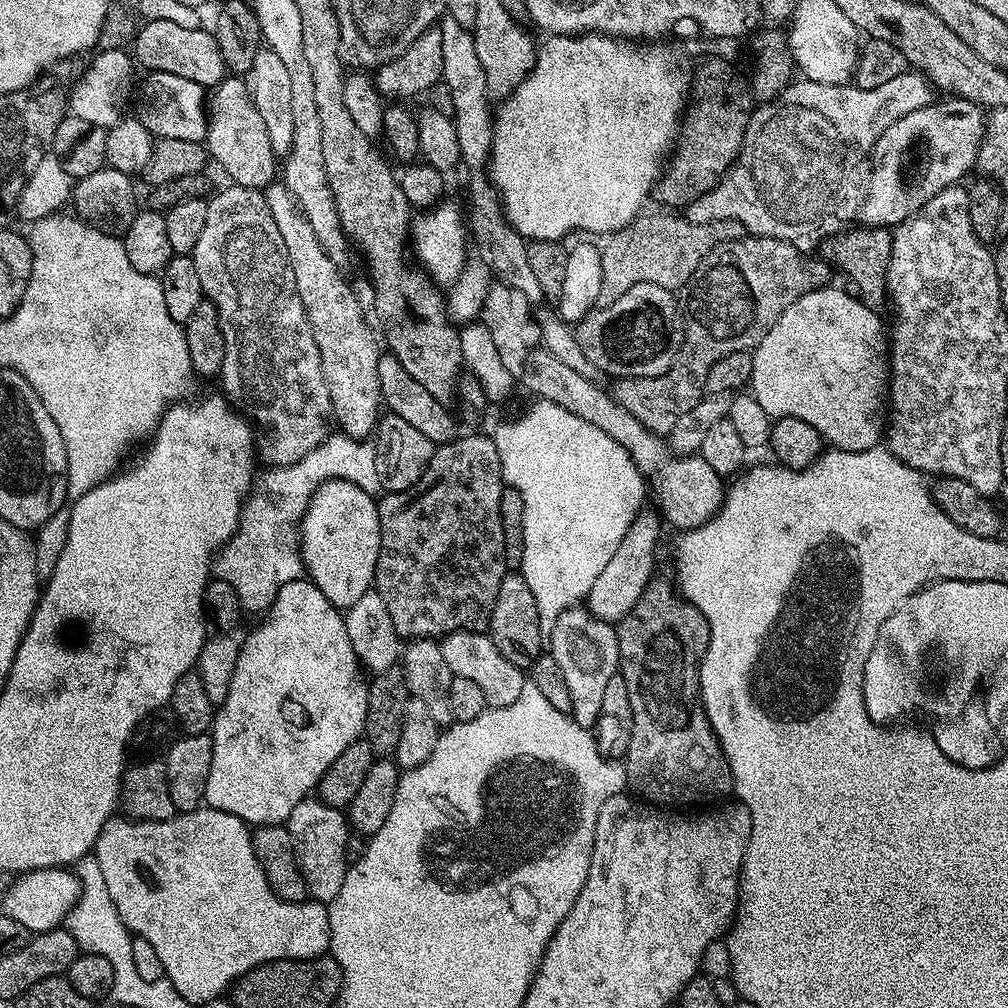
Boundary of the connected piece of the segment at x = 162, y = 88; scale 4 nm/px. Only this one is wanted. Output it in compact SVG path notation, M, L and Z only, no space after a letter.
M148 72L145 75L145 80L142 79L138 84L138 91L134 96L134 115L136 119L142 122L142 126L146 126L146 130L150 130L153 138L183 138L185 142L201 142L205 139L208 131L208 114L206 111L206 89L203 88L198 82L190 82L190 78L178 78L178 74L166 74L165 72Z

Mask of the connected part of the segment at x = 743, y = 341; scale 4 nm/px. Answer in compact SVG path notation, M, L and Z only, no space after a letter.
M744 235L741 240L727 240L702 262L682 289L684 341L674 362L654 378L622 376L617 381L614 398L638 422L659 436L666 436L682 414L692 410L705 395L710 366L726 354L746 352L766 338L770 326L782 318L790 305L815 288L829 283L833 269L824 258L811 260L790 240Z

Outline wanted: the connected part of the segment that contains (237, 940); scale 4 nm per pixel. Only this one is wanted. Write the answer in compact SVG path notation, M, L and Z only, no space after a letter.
M207 806L195 812L181 812L168 820L133 820L116 814L98 834L94 859L102 869L118 918L122 918L129 932L154 946L166 979L193 1006L208 1004L223 992L225 995L237 978L266 962L313 960L329 951L327 907L311 898L298 904L278 898L270 890L262 866L258 866L249 825L234 814Z

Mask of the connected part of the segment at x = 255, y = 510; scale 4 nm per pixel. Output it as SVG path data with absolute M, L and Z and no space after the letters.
M343 434L329 435L296 464L272 466L264 471L255 477L252 490L244 501L238 531L216 553L211 570L215 579L234 586L241 609L248 611L249 608L257 614L270 607L278 590L305 575L298 547L298 525L303 521L312 496L325 482L345 480L373 494L381 491L375 443Z

